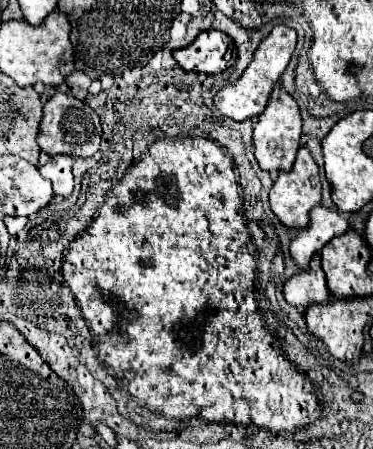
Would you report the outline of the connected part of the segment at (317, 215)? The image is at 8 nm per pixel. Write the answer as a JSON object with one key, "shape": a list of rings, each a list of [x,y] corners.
{"shape":[[[314,206],[310,214],[310,224],[304,230],[296,230],[290,242],[290,254],[298,268],[306,270],[312,254],[320,252],[332,238],[344,234],[348,222],[340,216],[338,210],[326,206]]]}

